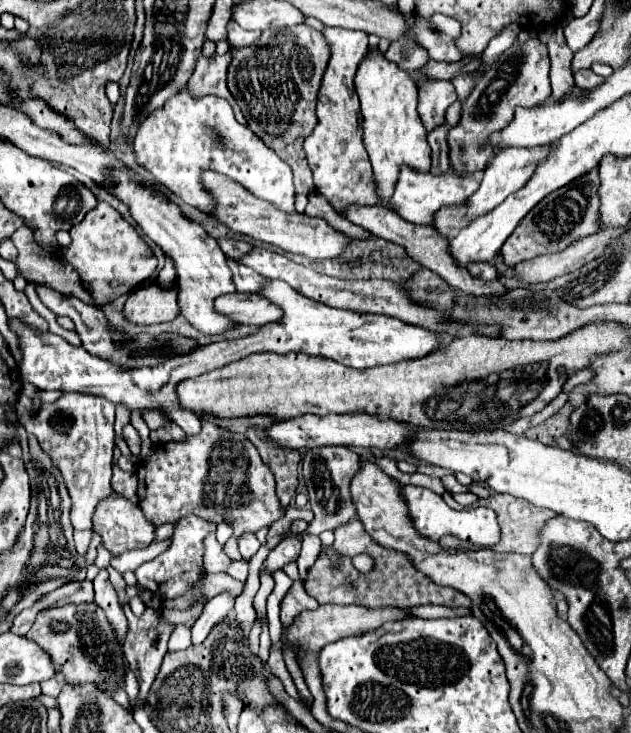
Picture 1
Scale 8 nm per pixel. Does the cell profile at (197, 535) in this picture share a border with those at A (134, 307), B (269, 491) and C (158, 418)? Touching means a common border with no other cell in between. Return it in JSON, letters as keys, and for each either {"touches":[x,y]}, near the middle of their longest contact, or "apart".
{"A":"apart","B":{"touches":[198,516]},"C":"apart"}

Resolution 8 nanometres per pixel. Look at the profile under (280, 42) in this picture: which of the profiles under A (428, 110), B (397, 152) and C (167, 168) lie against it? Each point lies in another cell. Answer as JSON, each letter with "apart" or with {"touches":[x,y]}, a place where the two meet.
{"A":"apart","B":"apart","C":{"touches":[276,154]}}

